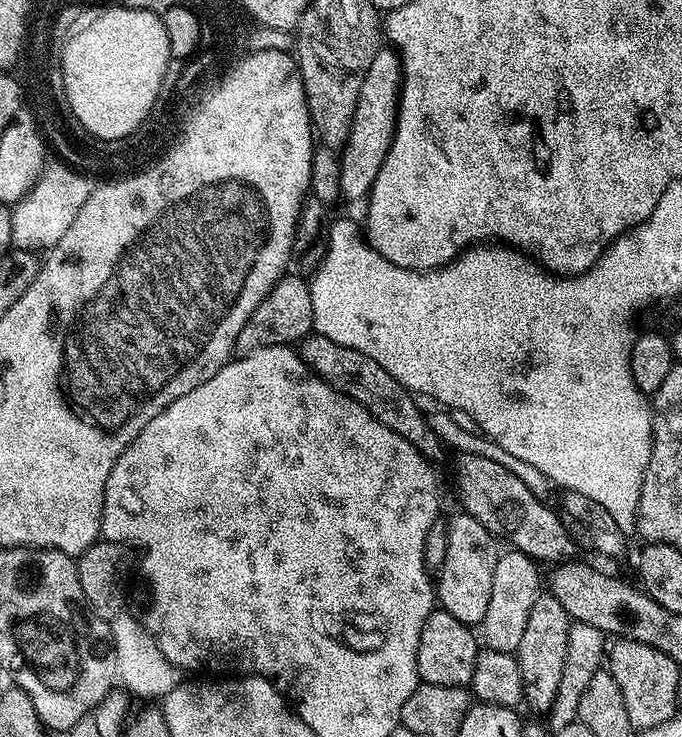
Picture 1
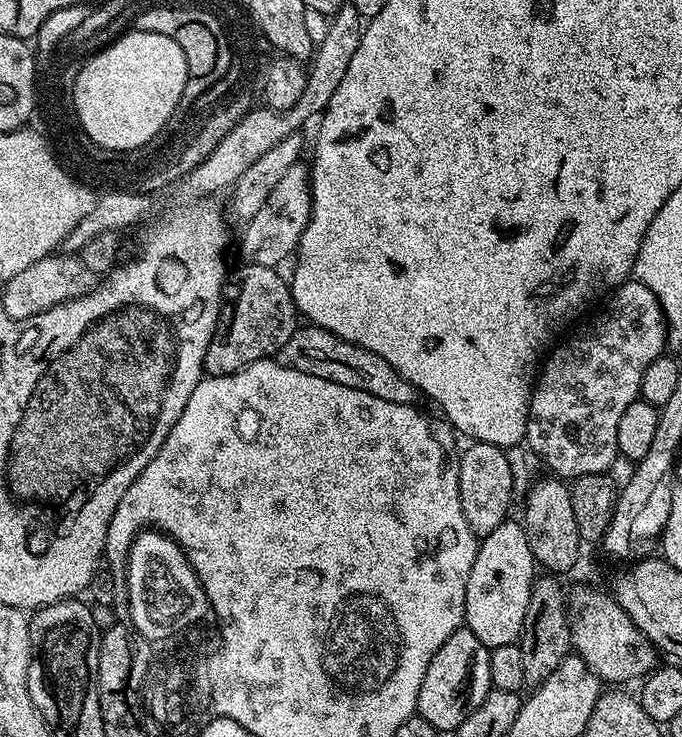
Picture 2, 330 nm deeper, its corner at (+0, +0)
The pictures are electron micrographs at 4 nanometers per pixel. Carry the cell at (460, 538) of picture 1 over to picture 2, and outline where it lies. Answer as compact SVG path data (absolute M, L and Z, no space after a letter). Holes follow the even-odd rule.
M509 518L502 526L490 530L480 541L474 558L474 566L470 566L470 578L466 582L466 610L464 624L489 650L498 646L515 644L520 639L520 631L524 629L526 610L530 606L530 590L533 580L537 579L538 565L534 554L530 554L530 542L526 542L526 530L519 519Z

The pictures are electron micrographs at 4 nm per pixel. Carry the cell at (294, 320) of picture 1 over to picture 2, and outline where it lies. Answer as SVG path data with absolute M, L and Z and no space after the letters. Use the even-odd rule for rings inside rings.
M241 263L236 273L227 277L220 317L206 350L204 370L210 376L234 374L247 364L267 360L283 353L286 342L296 333L298 313L292 297L292 285L270 266Z

